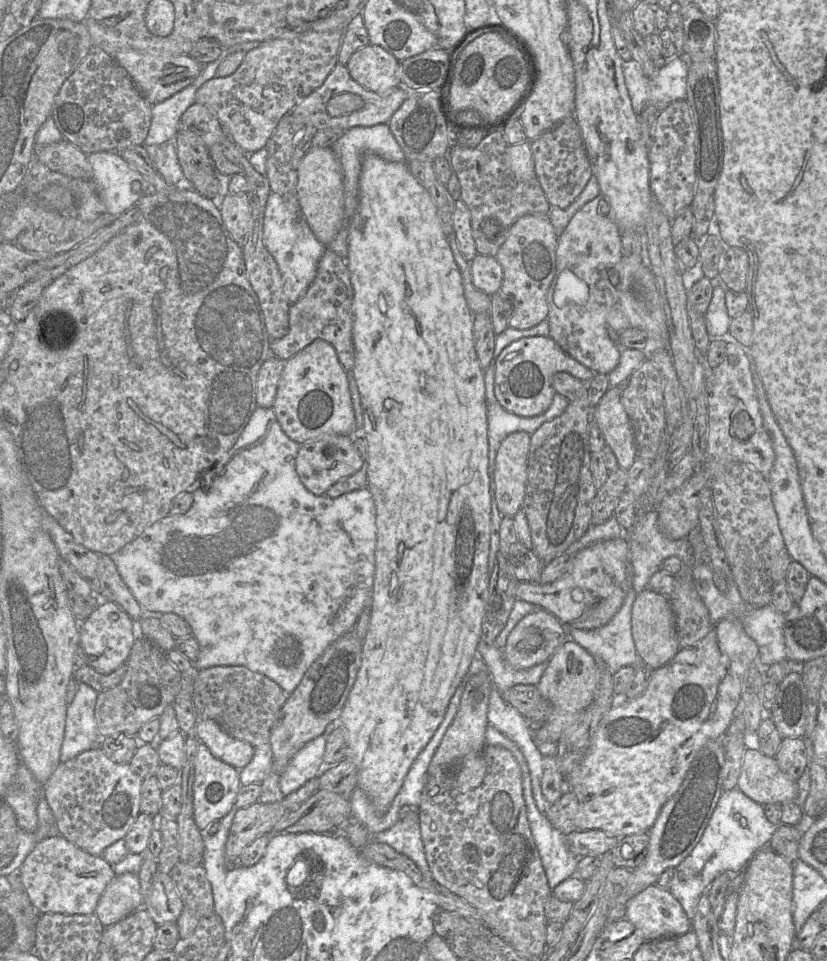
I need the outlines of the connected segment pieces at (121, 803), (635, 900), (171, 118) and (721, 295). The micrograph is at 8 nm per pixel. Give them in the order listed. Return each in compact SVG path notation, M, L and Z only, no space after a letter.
M92 748L74 758L61 762L43 786L43 798L48 803L56 821L59 835L83 851L102 856L103 851L125 835L140 814L141 784L143 779L128 764L111 761L102 748Z
M657 884L647 887L628 901L625 917L639 930L645 940L677 937L692 929L691 920L680 902L668 888L659 887Z
M223 47L220 56L203 66L197 78L187 87L168 99L153 105L151 125L145 139L145 146L161 146L174 143L179 133L179 123L184 112L195 103L198 89L208 80L216 77L220 63L229 55L230 47Z
M714 282L713 297L705 313L705 322L709 336L722 338L729 334L731 318L726 307L726 290L721 282Z

